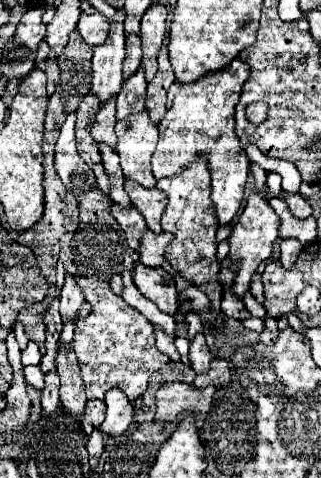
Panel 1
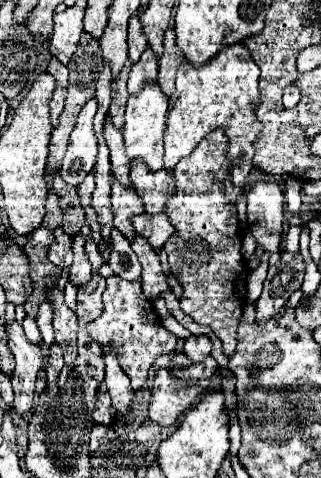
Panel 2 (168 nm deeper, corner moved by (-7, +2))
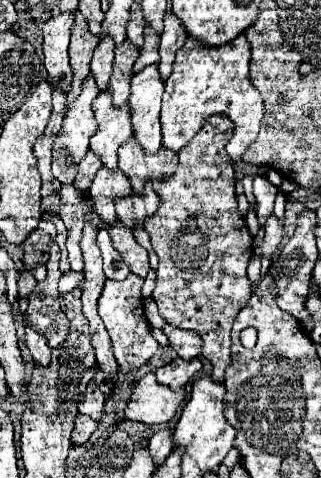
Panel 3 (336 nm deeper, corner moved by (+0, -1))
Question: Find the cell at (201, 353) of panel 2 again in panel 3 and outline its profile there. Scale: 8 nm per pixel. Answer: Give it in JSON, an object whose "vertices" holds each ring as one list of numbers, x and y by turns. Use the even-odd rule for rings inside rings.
{"vertices":[[165,326,163,332,169,338,171,348,179,354,179,358,193,360,201,354,201,338,195,332,179,330,179,328,173,328,173,326]]}

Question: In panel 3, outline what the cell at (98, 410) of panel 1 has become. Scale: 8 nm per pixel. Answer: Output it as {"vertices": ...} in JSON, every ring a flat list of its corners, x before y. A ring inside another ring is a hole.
{"vertices":[[91,380,87,386,87,392,83,394,83,398,79,402,79,412,93,418,93,420,99,420,104,404,105,394,97,388,95,381]]}

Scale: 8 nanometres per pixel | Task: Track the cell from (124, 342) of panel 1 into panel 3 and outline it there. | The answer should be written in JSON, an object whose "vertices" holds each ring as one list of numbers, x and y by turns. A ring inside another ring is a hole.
{"vertices":[[129,274,123,282,107,280,103,294,101,294,101,300,99,300,99,316,103,318,105,328,109,332,111,348,113,348,113,354,117,358,117,364,125,372,143,366,159,348,157,340,149,334,149,328,147,328,147,320,143,314,141,286,143,286,143,278,133,276,133,274]]}

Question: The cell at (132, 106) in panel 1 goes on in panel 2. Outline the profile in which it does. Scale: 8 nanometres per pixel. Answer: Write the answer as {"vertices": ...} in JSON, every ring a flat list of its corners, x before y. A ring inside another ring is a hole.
{"vertices":[[146,49,146,53,140,57,140,61,134,63,132,69,130,69,128,93,130,95,138,95,142,85,146,85,148,81,156,79,156,73,158,73,158,61,156,61,154,53,150,49]]}

